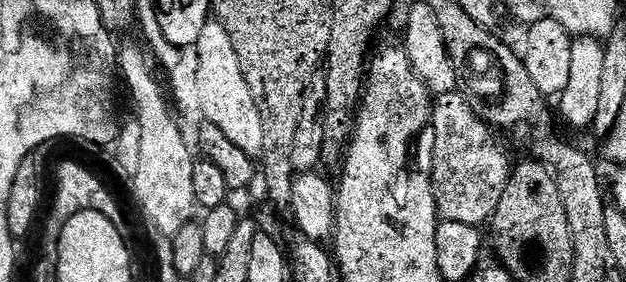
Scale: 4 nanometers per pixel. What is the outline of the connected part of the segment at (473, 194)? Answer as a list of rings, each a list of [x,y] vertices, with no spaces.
[[[457,92],[434,99],[429,130],[435,133],[429,193],[435,200],[440,219],[477,227],[490,223],[513,169],[513,161],[495,139],[496,131],[482,122],[471,103]]]

